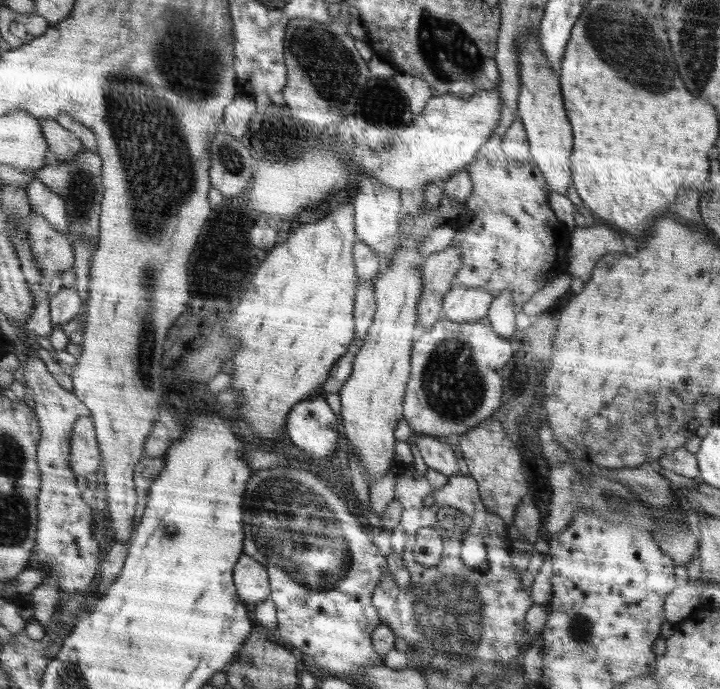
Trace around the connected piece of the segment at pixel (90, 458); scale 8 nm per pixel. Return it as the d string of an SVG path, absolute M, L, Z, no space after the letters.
M80 417L74 425L72 434L72 456L74 474L92 476L100 466L101 450L95 435L91 417Z

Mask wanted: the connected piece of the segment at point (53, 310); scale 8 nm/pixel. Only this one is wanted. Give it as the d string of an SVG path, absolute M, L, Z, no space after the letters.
M75 283L62 287L60 291L49 297L51 324L57 327L69 323L82 312L84 302L77 293Z

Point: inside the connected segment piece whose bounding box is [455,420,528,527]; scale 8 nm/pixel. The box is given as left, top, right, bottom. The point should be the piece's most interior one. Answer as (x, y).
(493, 460)

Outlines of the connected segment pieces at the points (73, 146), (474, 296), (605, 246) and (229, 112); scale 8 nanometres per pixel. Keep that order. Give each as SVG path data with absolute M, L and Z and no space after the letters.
M40 118L39 122L49 150L45 159L46 166L64 164L63 162L75 159L75 156L84 150L82 142L54 119Z
M454 285L443 298L444 318L454 322L485 320L493 299L487 290Z
M599 221L589 227L576 226L569 232L565 272L585 283L597 260L608 252L624 252L624 242L616 230L602 226Z
M245 92L237 94L229 106L224 108L223 123L226 133L232 138L242 138L248 131L248 124L252 114L256 112L255 96L247 95Z

